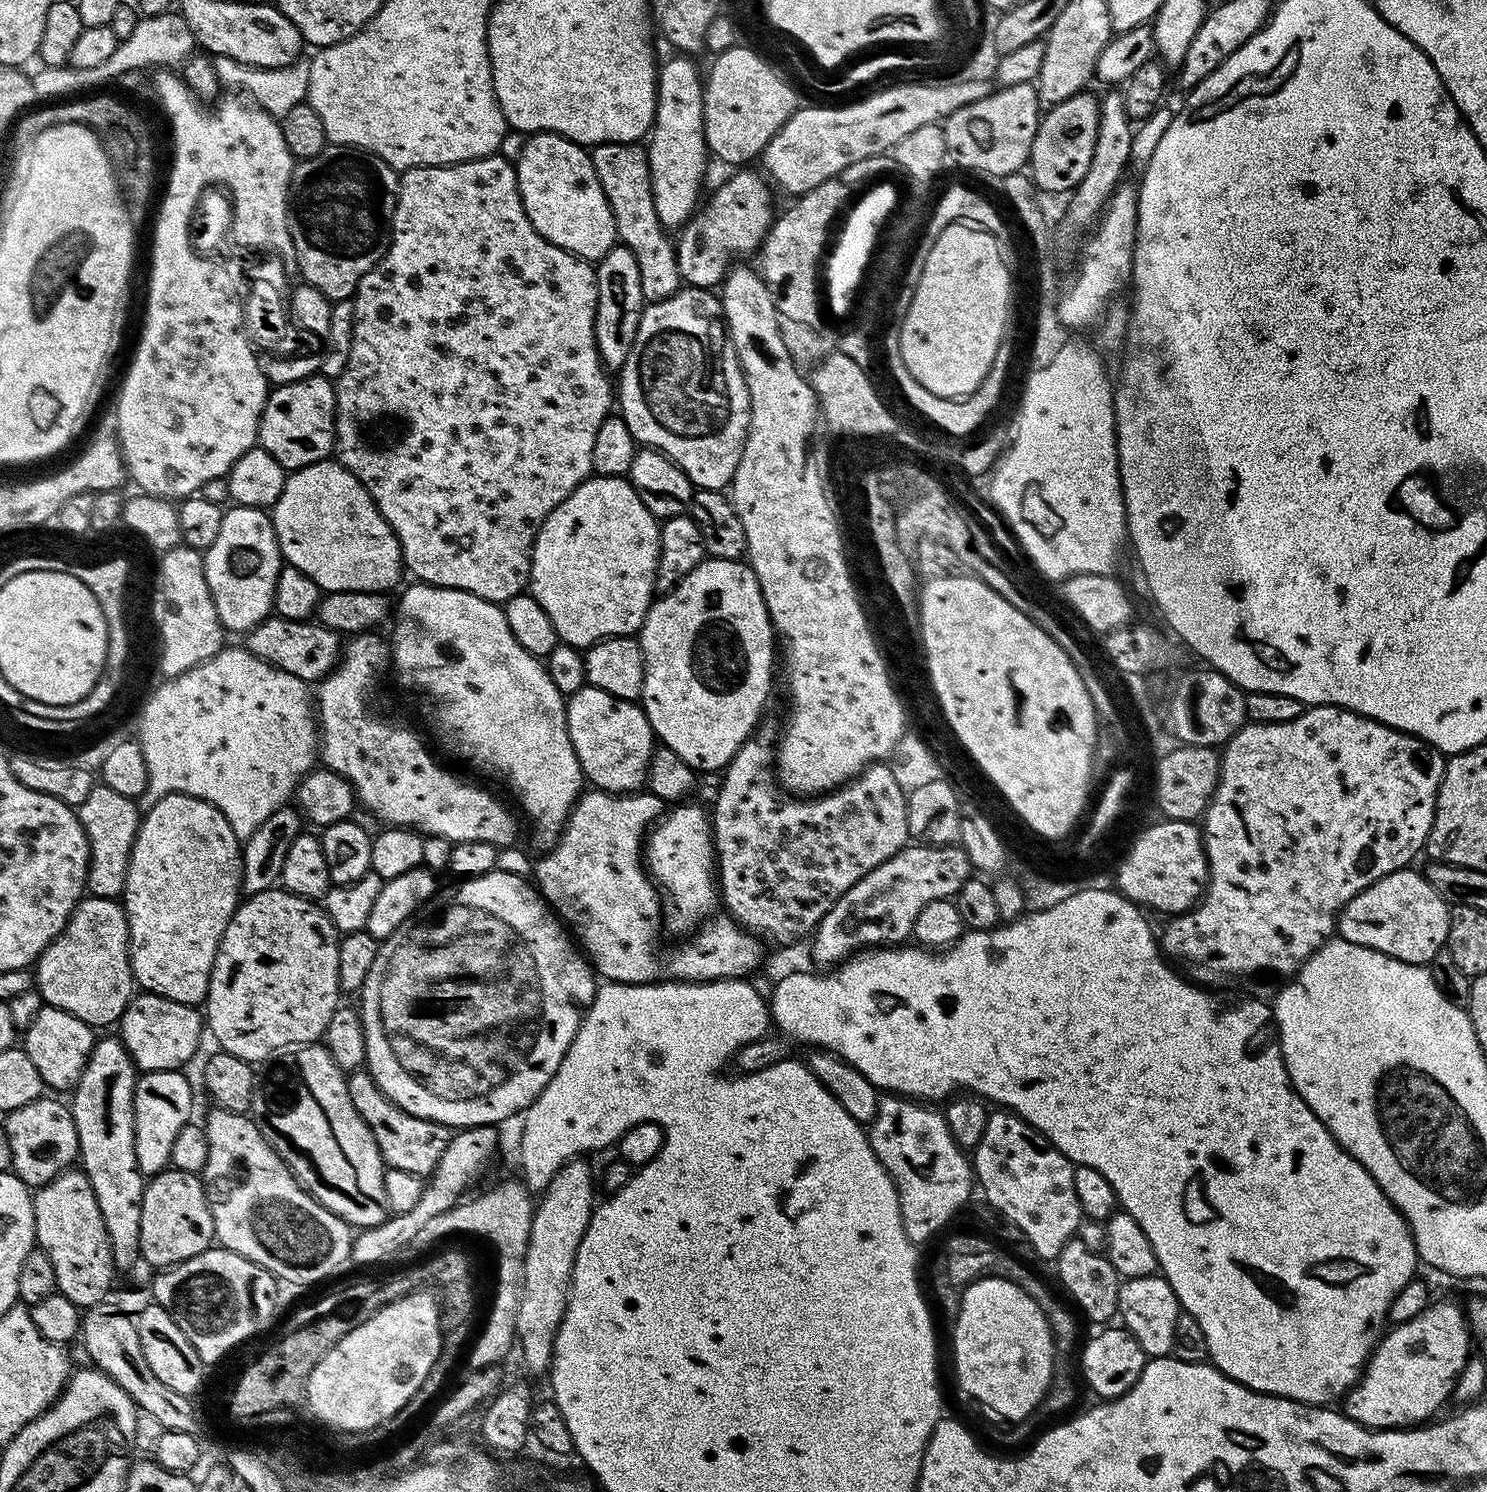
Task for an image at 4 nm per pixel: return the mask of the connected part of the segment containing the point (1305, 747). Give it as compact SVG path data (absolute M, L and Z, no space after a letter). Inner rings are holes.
M1312 706L1290 722L1245 724L1223 745L1220 780L1216 783L1216 793L1212 795L1212 801L1202 817L1202 839L1204 852L1208 856L1208 882L1204 895L1192 911L1181 912L1169 919L1172 921L1165 926L1164 937L1161 935L1158 940L1161 949L1172 948L1172 952L1196 956L1196 960L1208 960L1208 964L1216 964L1216 968L1232 968L1232 972L1252 972L1252 968L1285 968L1289 974L1295 973L1337 931L1338 913L1346 906L1346 902L1350 902L1350 898L1383 876L1407 869L1411 865L1408 863L1419 852L1421 855L1425 851L1434 822L1436 795L1442 782L1445 763L1441 753L1416 736L1371 720L1369 716L1359 716L1347 708ZM1283 924L1288 924L1288 936L1284 933Z

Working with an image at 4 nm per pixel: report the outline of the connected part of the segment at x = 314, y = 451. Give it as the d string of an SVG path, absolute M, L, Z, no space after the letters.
M313 374L307 376L305 380L295 380L289 384L277 384L268 393L268 400L264 403L264 409L260 415L260 430L258 433L259 447L263 448L265 452L270 453L274 458L274 462L281 464L285 470L295 470L298 468L305 468L311 464L316 464L319 460L327 460L333 455L334 445L336 443L336 385L329 377L323 374Z

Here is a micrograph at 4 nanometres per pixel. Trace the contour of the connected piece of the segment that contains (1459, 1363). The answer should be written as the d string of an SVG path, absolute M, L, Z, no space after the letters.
M1435 1304L1423 1308L1417 1316L1410 1318L1410 1322L1389 1327L1381 1335L1363 1372L1360 1373L1359 1380L1343 1397L1344 1415L1358 1422L1363 1428L1407 1428L1435 1417L1435 1412L1444 1403L1449 1403L1452 1388L1470 1353L1470 1325L1461 1305L1459 1308L1456 1304Z

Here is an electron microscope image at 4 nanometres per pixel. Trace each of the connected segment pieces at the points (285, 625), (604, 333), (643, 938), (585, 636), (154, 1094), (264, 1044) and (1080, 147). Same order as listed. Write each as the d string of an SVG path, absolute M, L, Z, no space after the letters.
M273 614L250 629L246 633L246 640L248 651L253 652L258 659L286 670L286 674L294 674L294 678L309 682L319 682L336 671L342 659L341 633L322 626L319 622L287 620Z
M617 246L612 248L595 265L596 285L598 286L598 302L596 303L596 321L594 334L600 360L609 373L619 373L623 368L630 350L634 346L634 338L638 334L640 315L644 313L645 281L640 278L638 258L629 248Z
M647 790L623 794L581 791L560 839L534 864L534 884L540 895L582 945L593 969L613 984L654 984L658 980L656 971L660 960L656 957L656 931L660 924L662 928L662 896L642 863L642 837L665 812L664 801Z
M591 475L587 480L583 480L575 490L569 494L557 508L548 515L542 522L542 526L536 535L536 541L532 547L532 569L528 575L530 594L546 610L550 622L554 622L554 630L557 637L571 648L587 650L600 640L609 640L612 636L635 637L644 620L648 616L648 609L651 608L654 599L652 587L658 584L658 569L660 566L660 524L657 517L646 510L642 498L636 493L636 488L632 481L623 476L598 476Z
M183 1071L145 1072L137 1079L134 1090L134 1154L138 1154L138 1166L145 1177L156 1176L170 1164L170 1149L174 1146L174 1138L178 1138L178 1130L186 1126L192 1119L192 1084L184 1077Z
M283 887L241 899L222 934L208 987L206 1028L220 1043L219 1051L257 1062L297 1046L317 1043L342 999L338 982L340 937L334 922L330 922L317 901L285 892Z
M1087 91L1079 92L1072 98L1066 98L1066 102L1051 105L1041 115L1030 157L1032 183L1041 193L1071 193L1086 170L1090 170L1090 158L1094 158L1094 138L1098 138L1100 101L1095 95L1088 95Z

